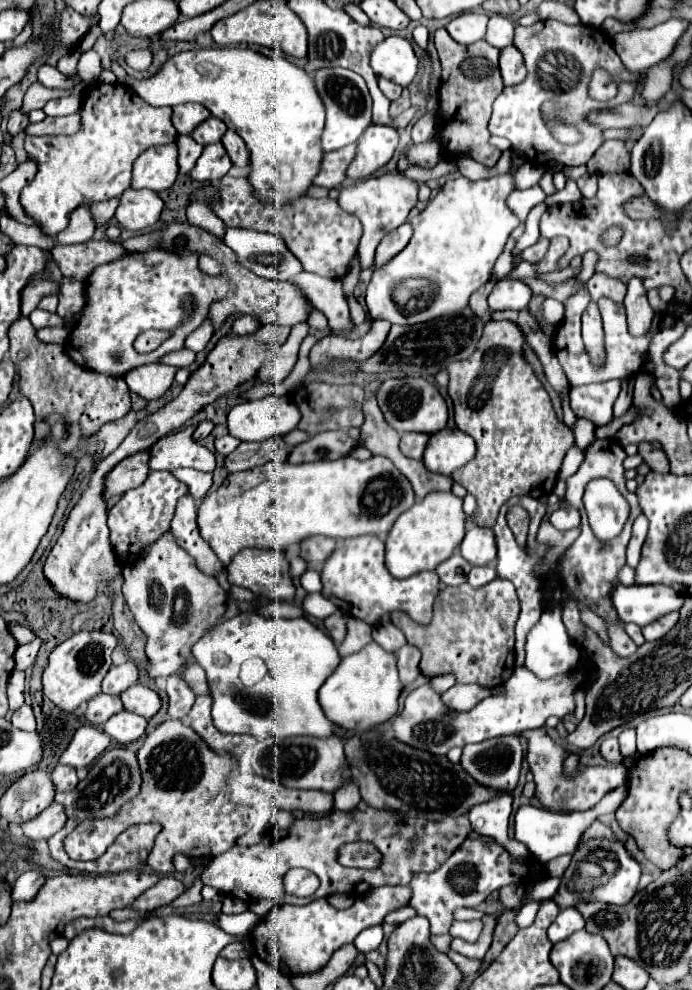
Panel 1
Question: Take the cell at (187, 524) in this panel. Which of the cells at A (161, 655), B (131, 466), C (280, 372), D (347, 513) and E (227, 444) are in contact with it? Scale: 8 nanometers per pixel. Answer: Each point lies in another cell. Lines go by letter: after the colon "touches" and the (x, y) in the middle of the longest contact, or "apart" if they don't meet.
A: touches (189, 554)
B: apart
C: apart
D: touches (205, 539)
E: apart

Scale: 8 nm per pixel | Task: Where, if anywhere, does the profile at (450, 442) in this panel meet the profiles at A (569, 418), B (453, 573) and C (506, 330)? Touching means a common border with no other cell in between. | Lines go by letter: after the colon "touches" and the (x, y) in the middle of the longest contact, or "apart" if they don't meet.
A: apart
B: apart
C: touches (475, 449)

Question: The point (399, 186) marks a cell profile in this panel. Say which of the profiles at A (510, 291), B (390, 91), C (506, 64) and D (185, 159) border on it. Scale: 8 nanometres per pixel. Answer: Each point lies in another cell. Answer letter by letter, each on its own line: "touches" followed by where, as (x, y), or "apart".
A: apart
B: apart
C: apart
D: apart

